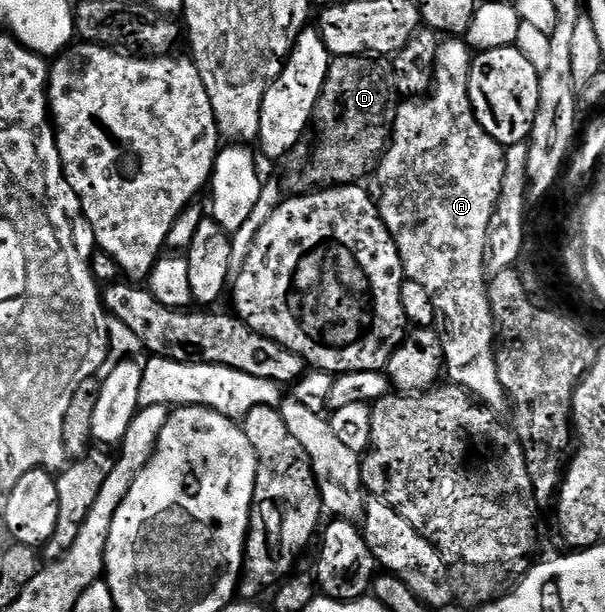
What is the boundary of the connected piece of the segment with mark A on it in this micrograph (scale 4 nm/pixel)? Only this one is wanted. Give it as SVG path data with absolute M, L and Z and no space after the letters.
M447 37L440 42L439 52L435 58L435 81L433 90L422 97L407 97L402 100L397 109L397 117L395 118L395 127L391 131L391 141L387 145L387 152L383 155L383 159L379 163L377 179L383 182L383 188L380 189L379 195L377 191L377 202L379 204L379 212L385 221L385 225L389 229L389 233L393 237L393 241L397 245L397 249L401 253L401 261L403 262L404 276L418 285L423 285L432 299L433 309L435 310L434 330L439 333L441 341L441 349L443 350L443 358L445 360L445 375L452 384L463 387L466 391L470 391L480 403L492 408L507 407L509 400L507 398L507 390L501 385L501 377L495 353L497 347L497 332L495 330L495 318L491 312L489 305L489 297L487 296L487 284L489 282L489 272L487 270L487 261L489 258L489 248L487 239L491 236L491 222L495 216L495 210L499 204L499 194L501 193L501 185L505 177L505 165L507 164L506 150L497 141L493 141L493 137L489 137L489 133L485 133L483 126L477 121L475 110L471 104L469 97L469 77L471 76L471 61L473 51L470 46L462 38Z

